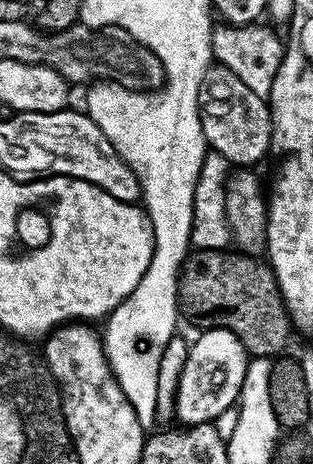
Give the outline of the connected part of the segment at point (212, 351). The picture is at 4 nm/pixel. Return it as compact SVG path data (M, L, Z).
M203 329L200 337L190 342L185 359L185 367L181 371L179 386L175 389L173 404L175 413L180 417L184 426L206 425L214 423L227 409L238 402L239 392L243 390L243 380L247 374L249 354L244 349L239 337L231 329Z

